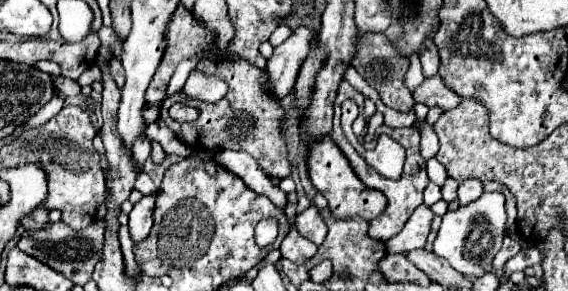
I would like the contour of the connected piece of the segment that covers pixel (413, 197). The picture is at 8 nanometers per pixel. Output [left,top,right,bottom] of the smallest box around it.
[333,81,429,241]

